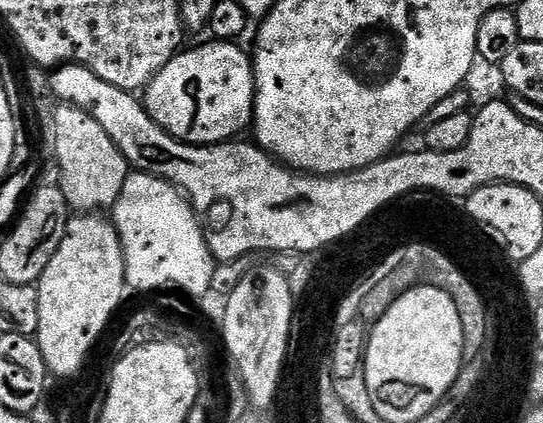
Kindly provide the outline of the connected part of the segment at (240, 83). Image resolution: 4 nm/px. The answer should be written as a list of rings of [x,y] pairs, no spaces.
[[[208,41],[202,47],[182,49],[177,56],[149,82],[143,92],[145,110],[171,137],[182,139],[184,143],[208,145],[210,143],[227,143],[238,138],[241,130],[248,128],[253,121],[253,102],[257,86],[253,76],[253,60],[248,50],[237,47],[236,42],[222,43]]]

